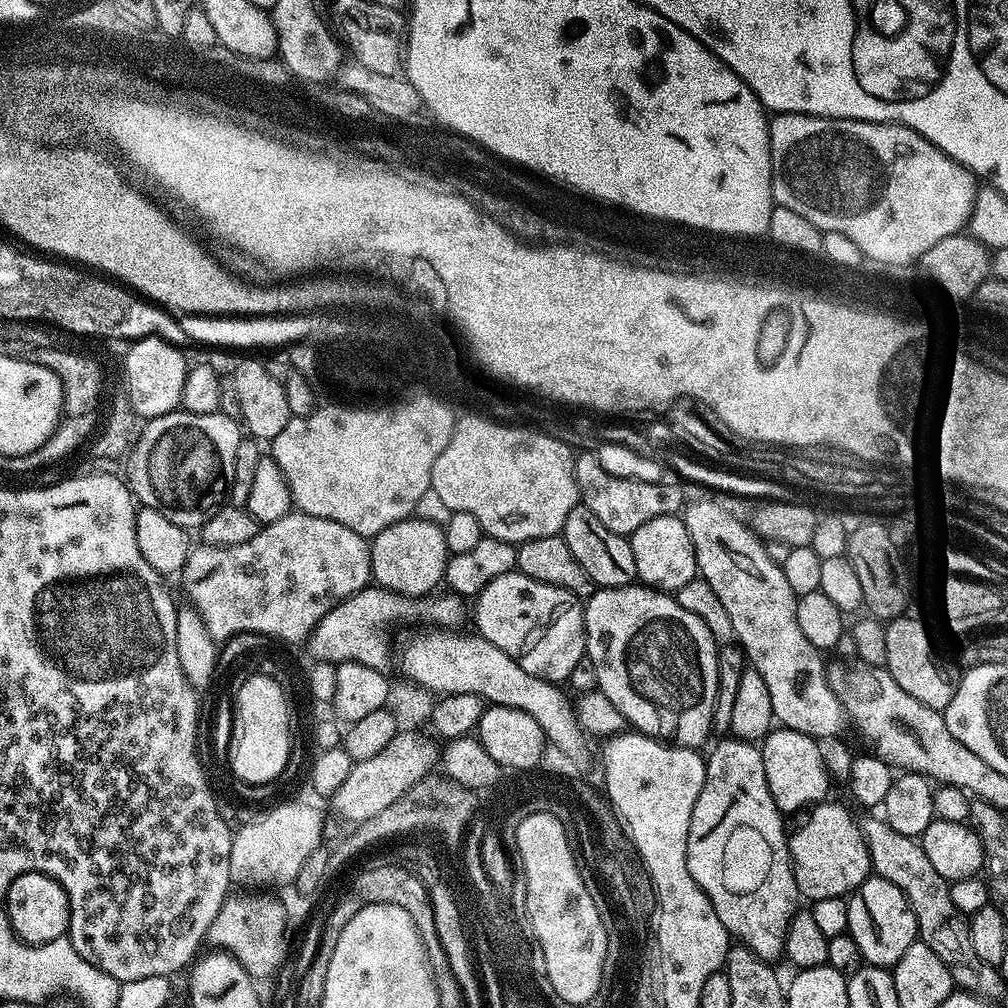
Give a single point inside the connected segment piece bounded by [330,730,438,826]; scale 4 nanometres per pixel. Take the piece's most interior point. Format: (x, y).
(374, 783)

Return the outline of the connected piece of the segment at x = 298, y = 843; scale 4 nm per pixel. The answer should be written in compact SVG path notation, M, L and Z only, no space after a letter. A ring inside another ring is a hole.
M286 802L272 809L260 822L250 822L233 835L230 850L230 878L237 887L260 890L262 886L284 886L299 877L305 862L319 849L322 828L316 823L316 812L300 802Z

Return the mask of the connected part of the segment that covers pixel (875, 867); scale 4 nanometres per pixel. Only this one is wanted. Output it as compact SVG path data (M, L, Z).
M868 814L865 820L859 821L864 841L870 854L872 872L886 878L886 882L894 882L906 894L910 902L910 910L914 910L918 938L946 966L952 975L953 985L960 990L971 990L988 998L996 998L1000 991L1006 988L1006 983L1000 976L1000 969L995 964L982 962L974 950L974 942L970 938L969 917L963 916L950 899L950 882L934 870L930 858L926 858L926 850L920 845L919 839L906 834L898 834L894 826L890 826L882 818Z

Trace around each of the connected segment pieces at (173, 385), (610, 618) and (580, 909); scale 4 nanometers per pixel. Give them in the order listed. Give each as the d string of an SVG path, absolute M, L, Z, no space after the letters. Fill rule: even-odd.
M146 336L143 340L137 340L132 348L124 356L124 378L122 374L122 388L132 388L132 400L136 408L140 408L141 414L146 414L149 420L158 418L167 412L175 412L179 407L180 395L184 379L188 373L189 361L184 361L184 356L179 347L169 344L167 340L161 340L159 336Z
M639 583L627 584L621 588L602 588L597 587L592 595L587 597L584 604L584 633L586 634L586 658L594 662L594 674L596 675L596 688L618 710L622 710L625 721L635 731L643 732L646 736L651 736L653 740L662 740L669 744L675 744L677 748L703 749L703 744L707 742L708 736L713 735L712 720L713 708L716 705L717 698L717 658L719 656L718 644L710 634L708 628L700 618L690 614L688 610L682 610L678 606L673 595L659 591L655 588L641 586Z
M552 813L530 814L518 826L515 854L520 855L520 868L524 871L524 899L522 905L528 912L530 926L541 944L542 955L548 963L550 983L559 998L573 1006L584 1006L599 992L603 981L604 959L607 956L607 932L598 909L584 885L581 865L567 841L568 830L559 816ZM560 964L576 964L576 968L560 968Z

